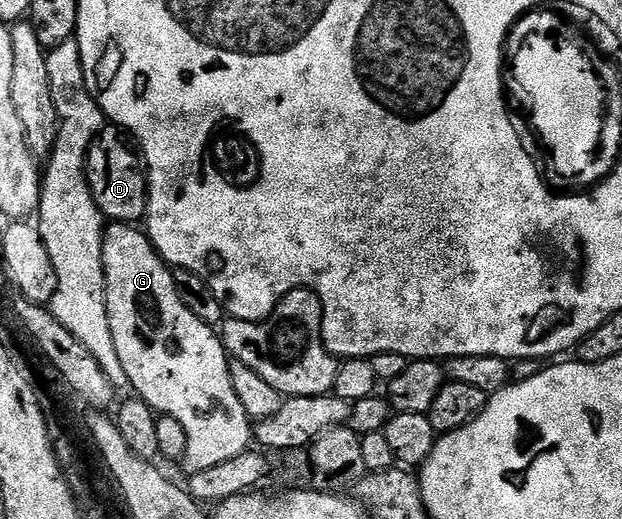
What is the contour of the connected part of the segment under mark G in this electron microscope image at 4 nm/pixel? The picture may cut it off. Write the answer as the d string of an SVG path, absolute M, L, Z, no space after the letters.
M133 223L110 224L105 230L103 243L107 319L119 351L119 363L123 363L123 371L127 371L132 392L147 402L154 413L183 423L187 431L187 451L183 458L186 470L219 467L219 463L227 463L227 459L246 453L251 445L249 416L247 411L243 411L243 403L235 399L235 391L231 387L230 358L214 326L191 315L183 299L179 299L174 270L165 264L157 248L149 242L148 232L137 228Z

